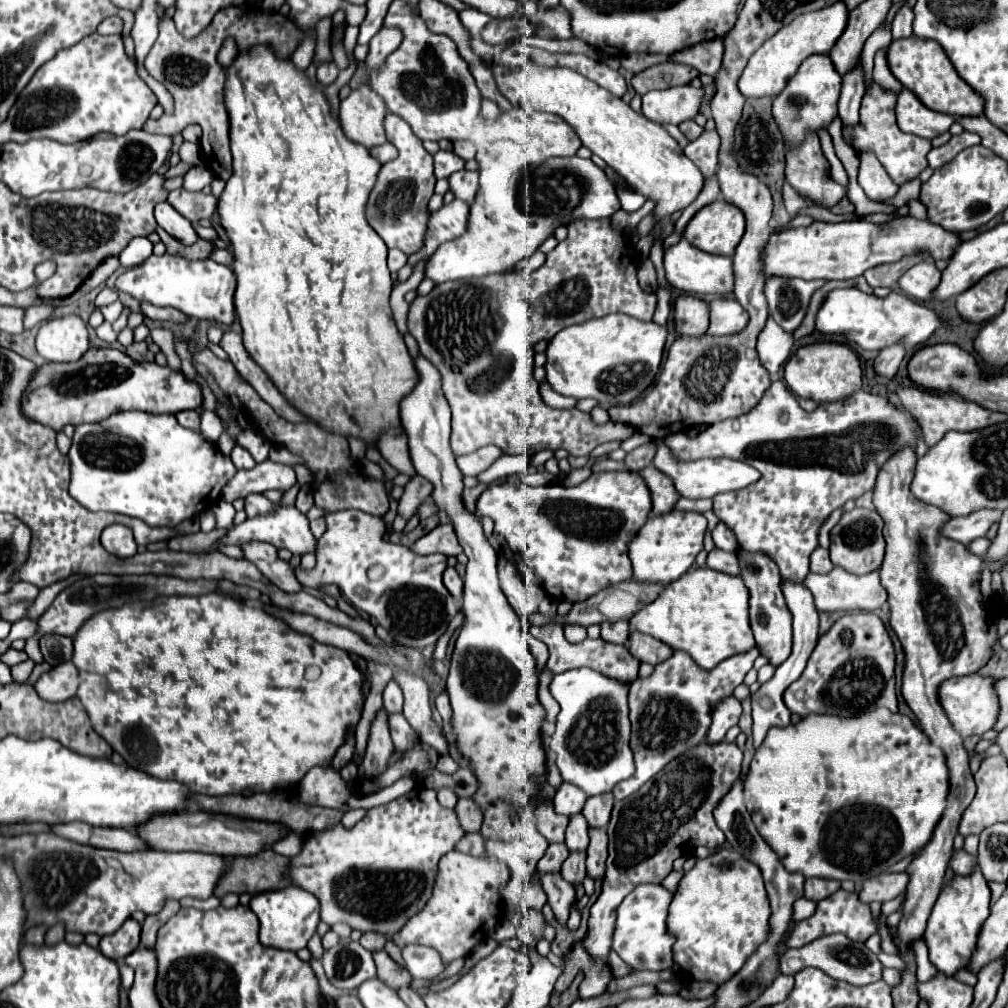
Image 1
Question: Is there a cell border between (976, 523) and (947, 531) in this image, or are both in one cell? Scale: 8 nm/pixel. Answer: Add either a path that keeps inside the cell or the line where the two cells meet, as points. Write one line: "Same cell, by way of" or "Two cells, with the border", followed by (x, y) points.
Same cell, by way of (964, 533)

